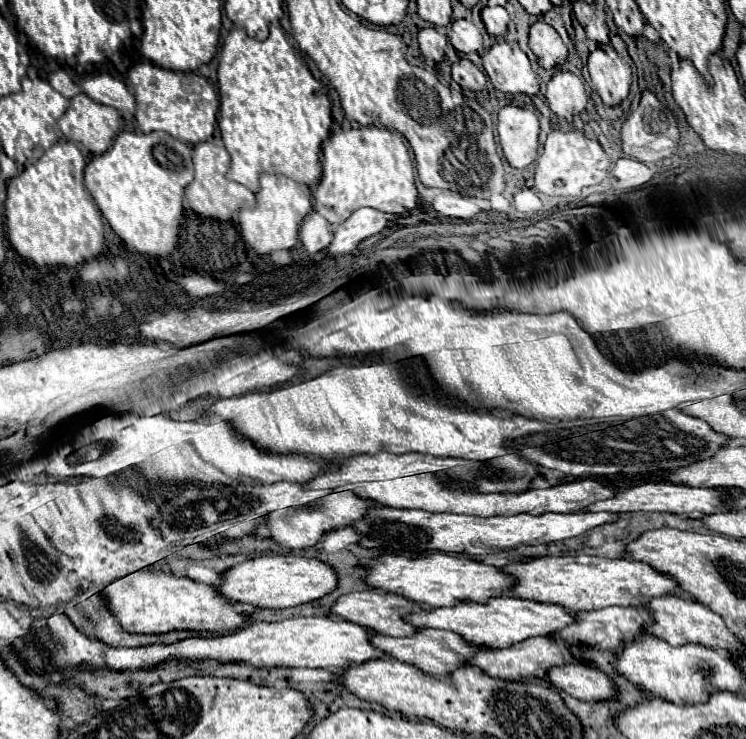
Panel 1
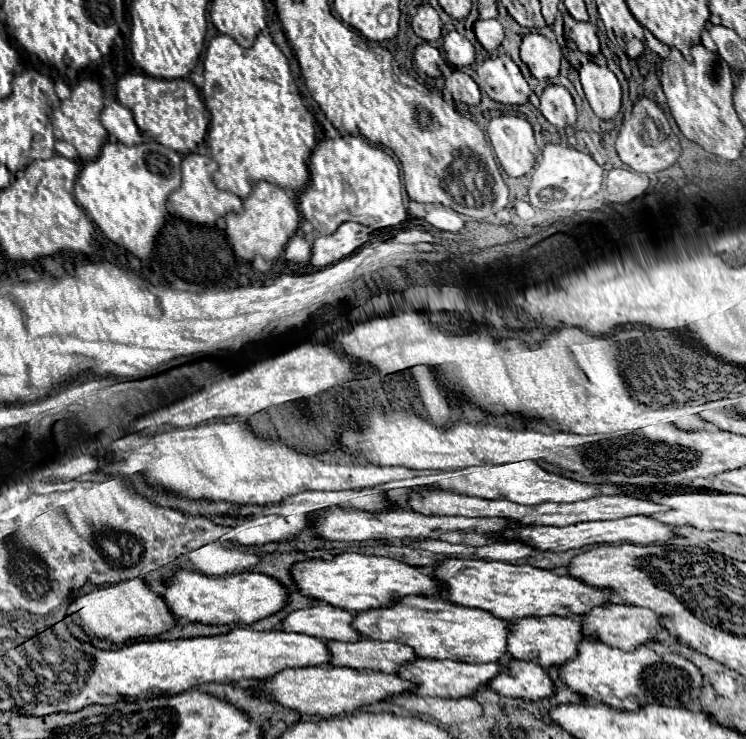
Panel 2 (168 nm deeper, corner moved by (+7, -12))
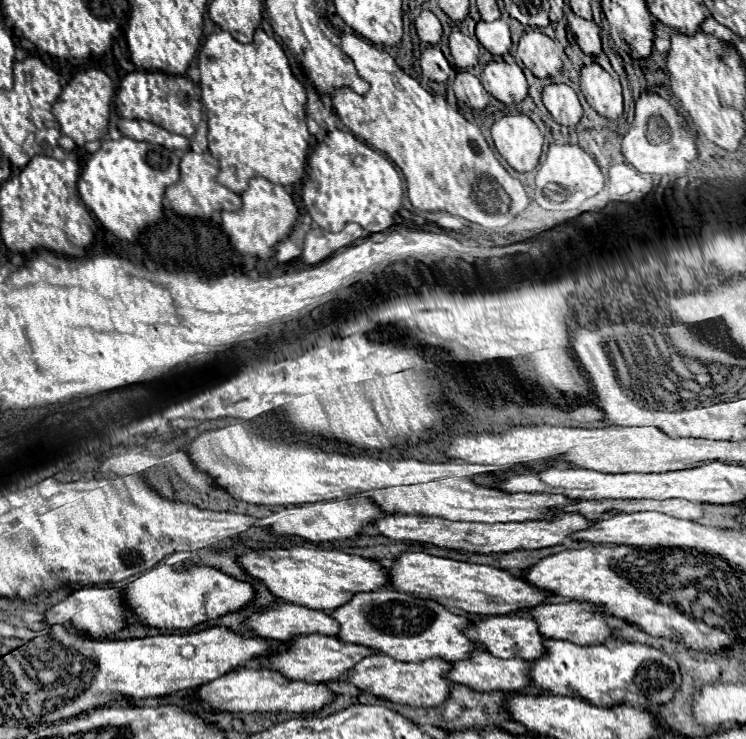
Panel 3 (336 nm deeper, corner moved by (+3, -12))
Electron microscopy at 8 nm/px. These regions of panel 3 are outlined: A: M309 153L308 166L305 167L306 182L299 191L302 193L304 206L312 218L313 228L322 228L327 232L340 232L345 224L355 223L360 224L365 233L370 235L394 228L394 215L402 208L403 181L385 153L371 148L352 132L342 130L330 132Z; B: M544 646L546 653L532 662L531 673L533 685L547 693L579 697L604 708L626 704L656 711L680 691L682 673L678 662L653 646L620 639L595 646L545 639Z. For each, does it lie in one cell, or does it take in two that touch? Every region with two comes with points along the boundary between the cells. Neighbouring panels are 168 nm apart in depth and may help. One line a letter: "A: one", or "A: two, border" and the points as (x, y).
A: one
B: one

